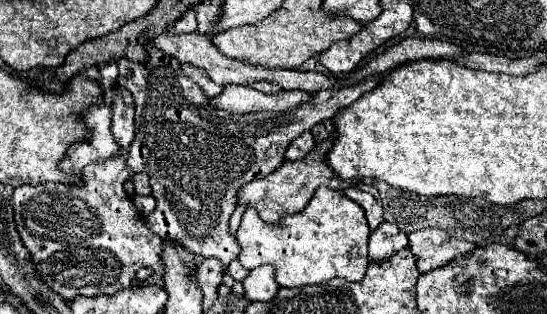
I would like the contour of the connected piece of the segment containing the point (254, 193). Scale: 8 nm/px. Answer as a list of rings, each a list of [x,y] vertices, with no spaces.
[[[326,139],[326,141],[322,141],[320,145],[316,145],[316,147],[310,151],[310,155],[306,155],[304,159],[298,159],[298,161],[284,161],[278,169],[274,169],[274,171],[268,173],[266,177],[246,183],[244,187],[240,187],[240,191],[238,191],[238,195],[236,195],[236,205],[252,207],[252,209],[258,211],[258,215],[260,215],[260,219],[264,219],[264,223],[276,225],[282,217],[302,211],[302,209],[308,205],[308,201],[312,199],[314,191],[316,191],[320,185],[330,187],[330,189],[336,189],[336,191],[342,191],[342,189],[354,185],[354,181],[344,181],[344,179],[336,177],[330,167],[326,167],[324,157],[326,157],[326,153],[328,153],[330,149],[332,149],[332,139]]]

